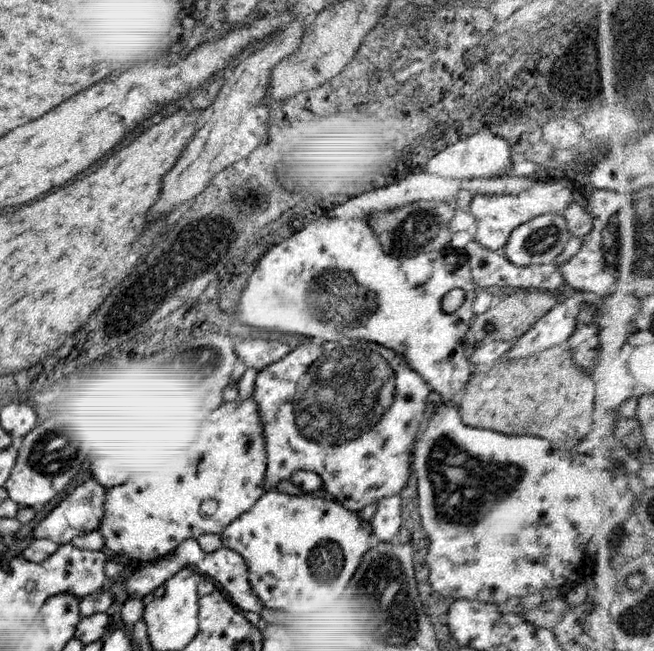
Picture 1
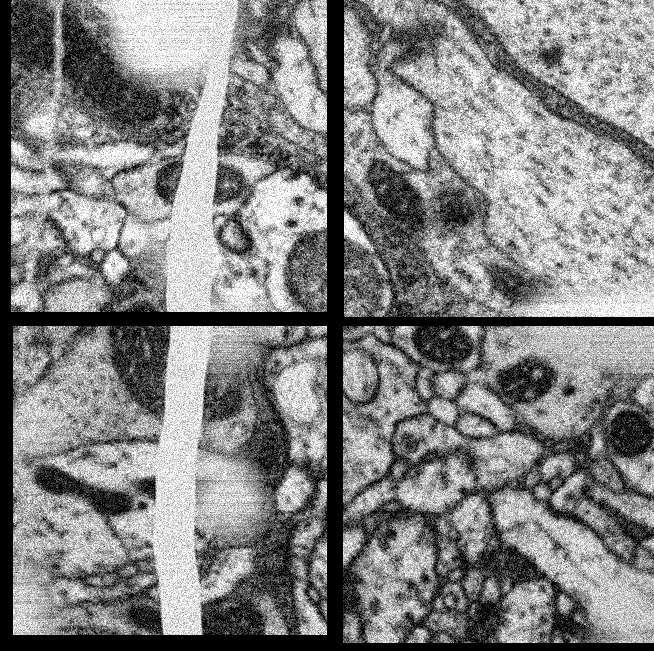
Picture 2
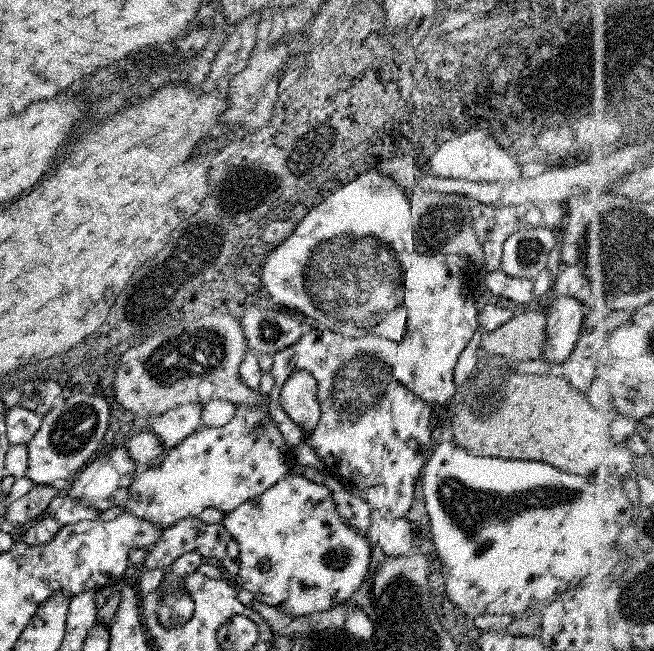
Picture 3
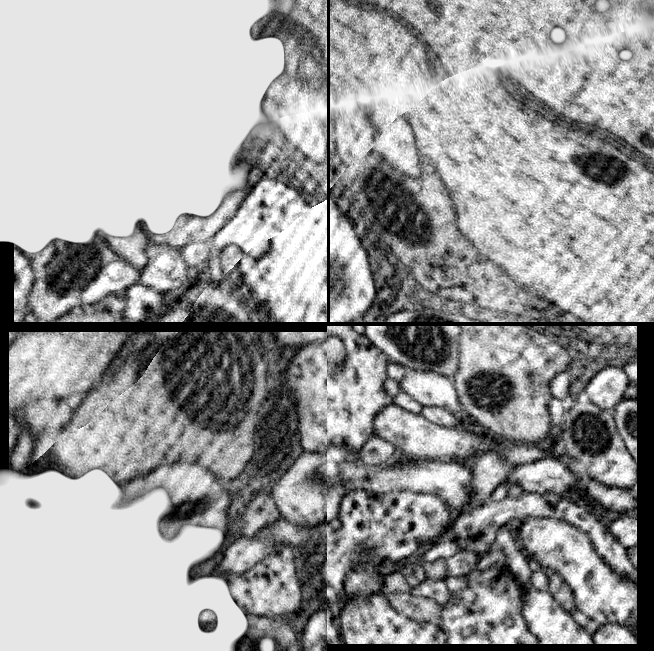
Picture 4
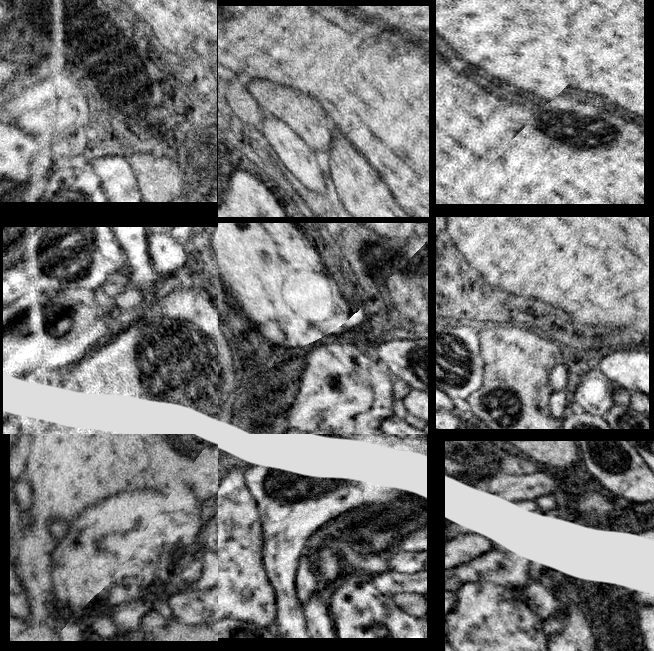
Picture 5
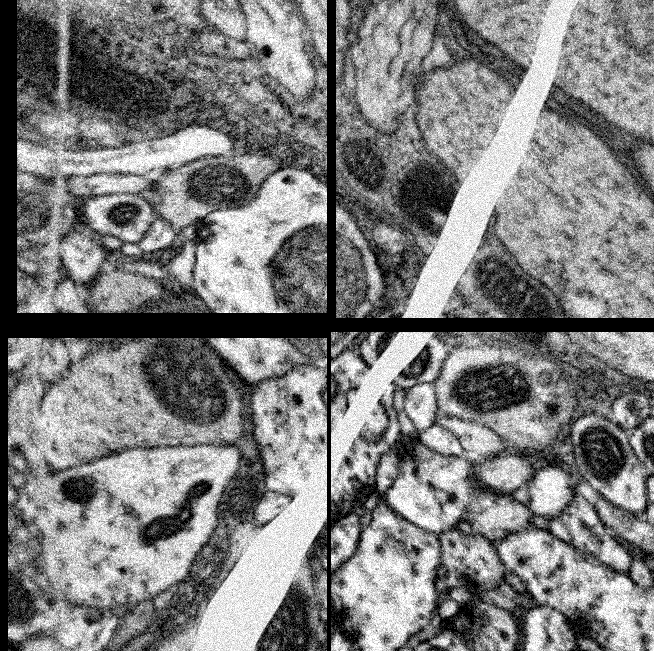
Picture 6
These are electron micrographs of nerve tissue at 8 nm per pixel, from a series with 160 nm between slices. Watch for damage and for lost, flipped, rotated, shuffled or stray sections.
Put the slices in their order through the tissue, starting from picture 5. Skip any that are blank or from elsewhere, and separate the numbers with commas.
5, 4, 2, 6, 3, 1

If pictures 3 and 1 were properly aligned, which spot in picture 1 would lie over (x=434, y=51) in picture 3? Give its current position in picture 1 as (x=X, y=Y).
(x=457, y=59)

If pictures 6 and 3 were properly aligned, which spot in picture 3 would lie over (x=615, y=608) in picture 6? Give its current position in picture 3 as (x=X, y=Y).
(x=59, y=575)

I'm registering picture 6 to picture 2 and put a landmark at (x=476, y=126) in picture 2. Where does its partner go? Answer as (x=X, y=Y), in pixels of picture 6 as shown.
(x=446, y=113)

